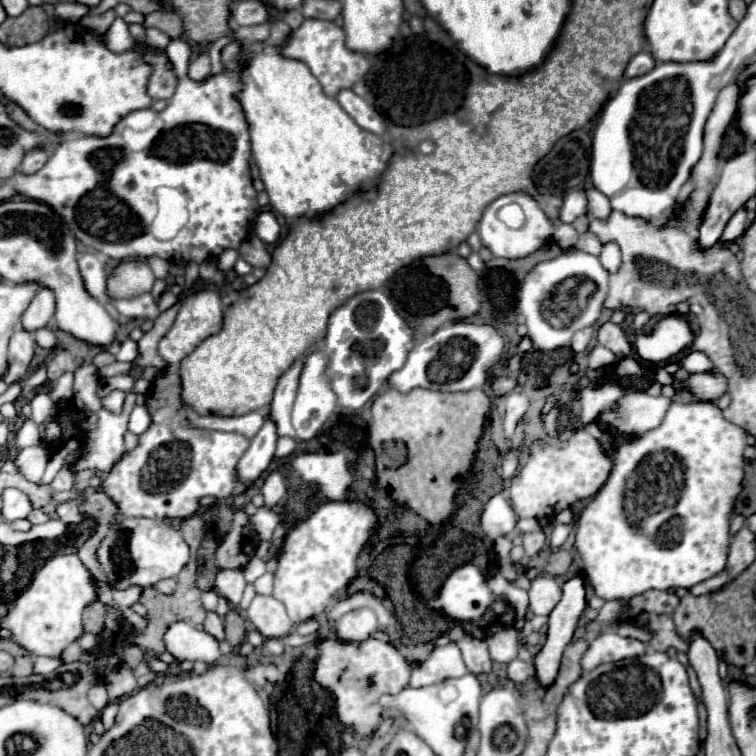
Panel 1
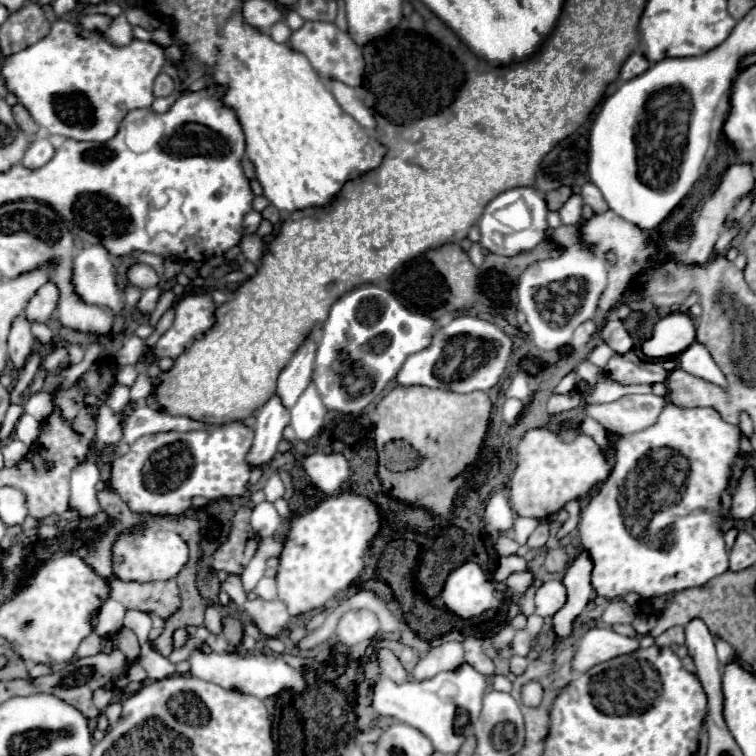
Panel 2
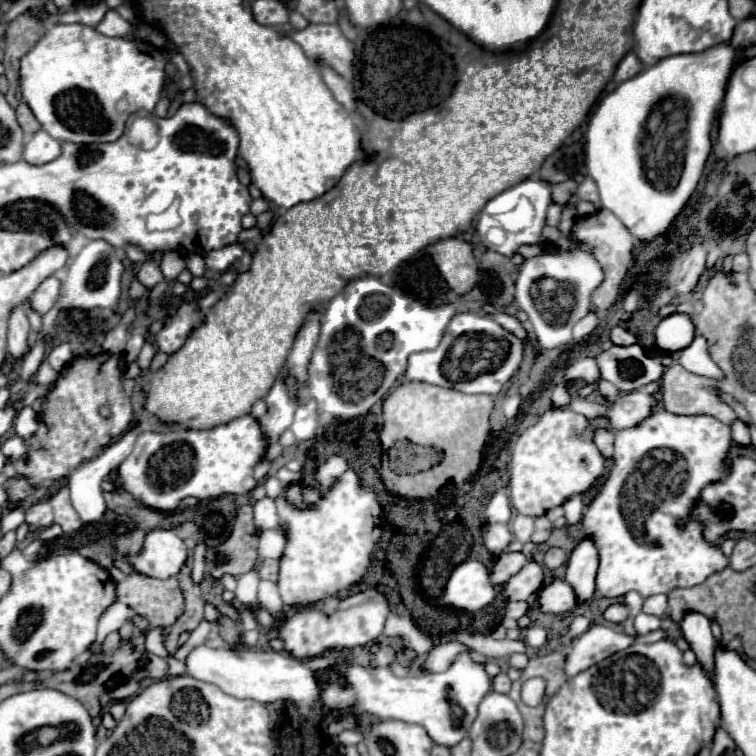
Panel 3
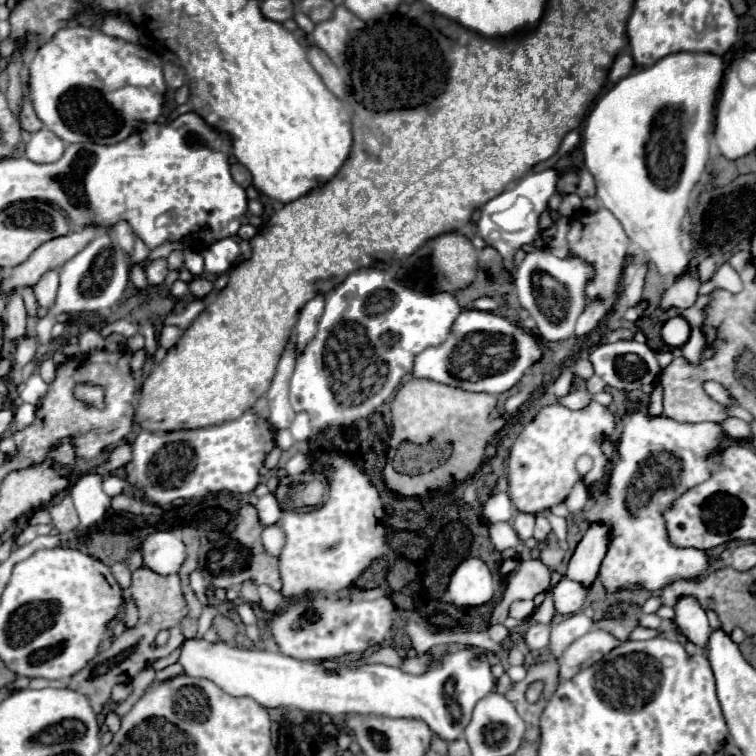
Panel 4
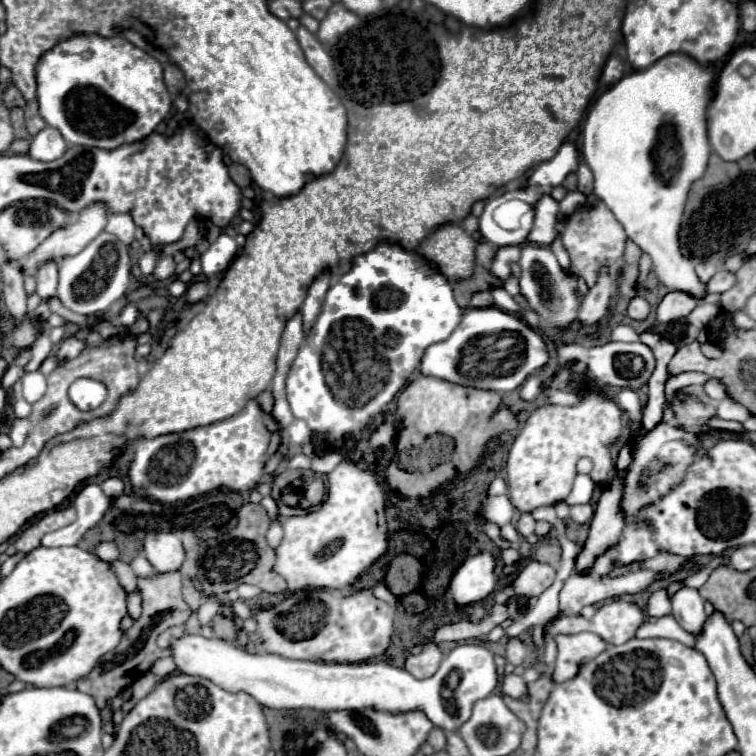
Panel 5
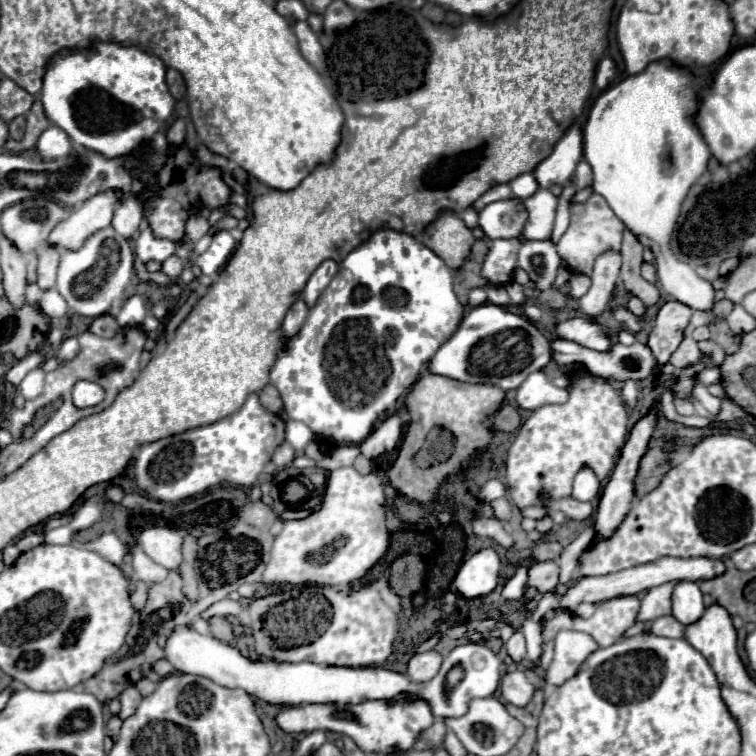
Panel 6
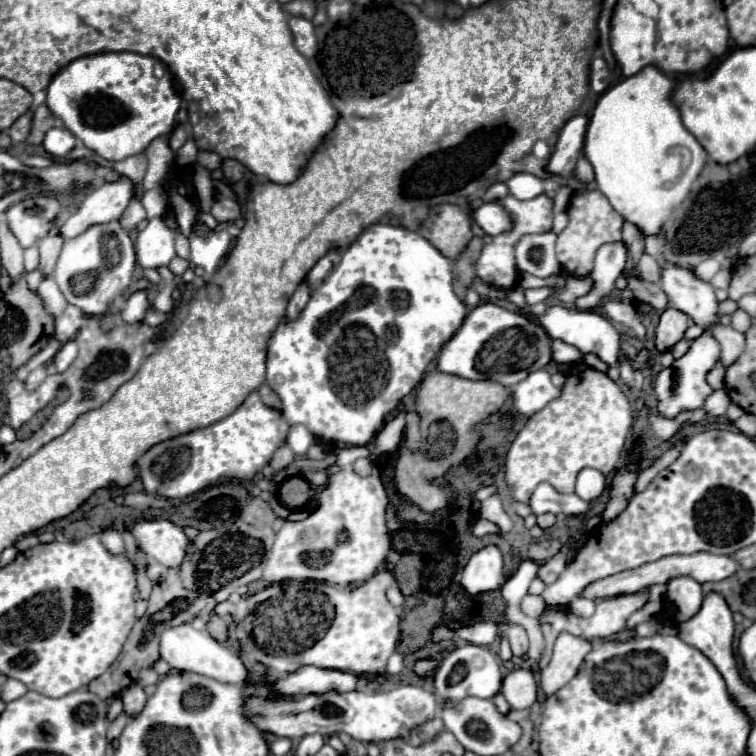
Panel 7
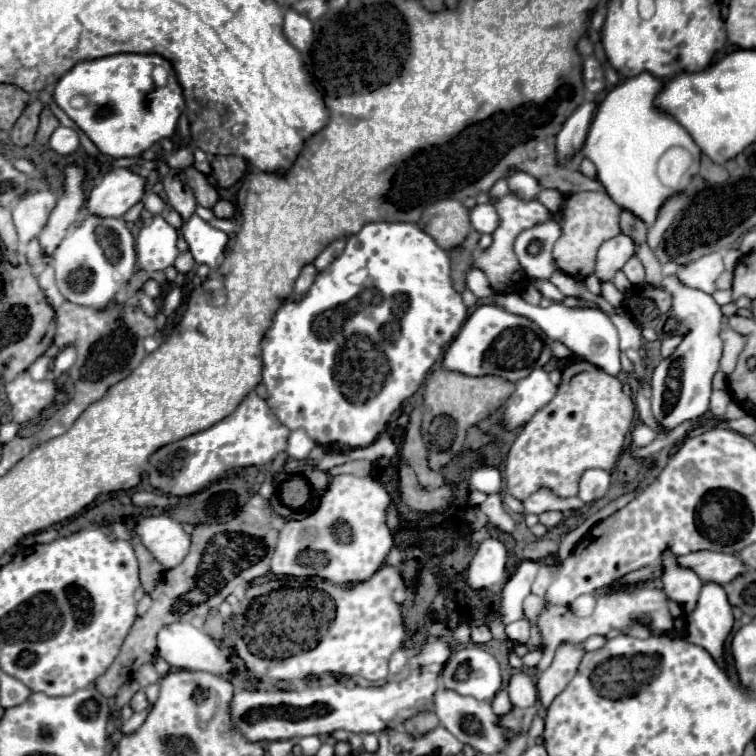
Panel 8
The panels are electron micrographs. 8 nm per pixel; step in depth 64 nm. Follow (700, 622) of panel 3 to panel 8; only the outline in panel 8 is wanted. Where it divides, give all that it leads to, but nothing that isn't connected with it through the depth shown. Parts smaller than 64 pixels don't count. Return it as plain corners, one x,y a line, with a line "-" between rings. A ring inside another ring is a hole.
664,550
664,554
660,556
660,564
662,564
664,592
672,600
680,602
680,606
684,606
686,612
692,612
692,608
696,606
696,598
700,594
702,580
698,578
698,574
692,568
680,566
678,556
672,554
670,550

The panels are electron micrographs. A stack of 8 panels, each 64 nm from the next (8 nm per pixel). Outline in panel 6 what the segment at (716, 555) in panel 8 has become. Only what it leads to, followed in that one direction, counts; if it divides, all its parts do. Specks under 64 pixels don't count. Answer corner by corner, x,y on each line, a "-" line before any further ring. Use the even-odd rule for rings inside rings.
698,556
698,558
658,558
656,562
648,562
642,566
634,566
628,570
620,570
616,574
606,574
600,578
582,578
578,584
574,584
566,596
560,600
560,606
564,610
576,610
576,606
580,602
602,602
602,600
610,600
610,598
618,598
618,596
630,596
630,594
640,594
642,590
650,590
654,586
666,584
666,582
678,582
678,580
692,580
692,582
704,582
704,580
712,580
718,578
720,574
724,574
726,570
726,562
722,558
708,558
708,556

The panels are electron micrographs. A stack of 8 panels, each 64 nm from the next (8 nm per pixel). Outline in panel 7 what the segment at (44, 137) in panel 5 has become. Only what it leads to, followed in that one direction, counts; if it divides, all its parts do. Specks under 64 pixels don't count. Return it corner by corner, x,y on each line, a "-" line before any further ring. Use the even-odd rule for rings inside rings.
56,126
52,128
46,138
44,138
44,144
46,152
54,154
54,156
66,156
74,150
76,146
76,136
68,130
68,128
62,128
62,126

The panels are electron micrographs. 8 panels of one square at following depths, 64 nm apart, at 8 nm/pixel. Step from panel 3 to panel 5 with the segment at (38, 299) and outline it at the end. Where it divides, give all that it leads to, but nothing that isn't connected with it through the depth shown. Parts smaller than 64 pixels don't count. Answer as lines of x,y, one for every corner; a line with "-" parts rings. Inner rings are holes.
44,262
44,266
40,266
40,270
36,272
36,292
40,294
42,300
48,300
50,296
56,294
56,284
58,284
58,264
52,262

